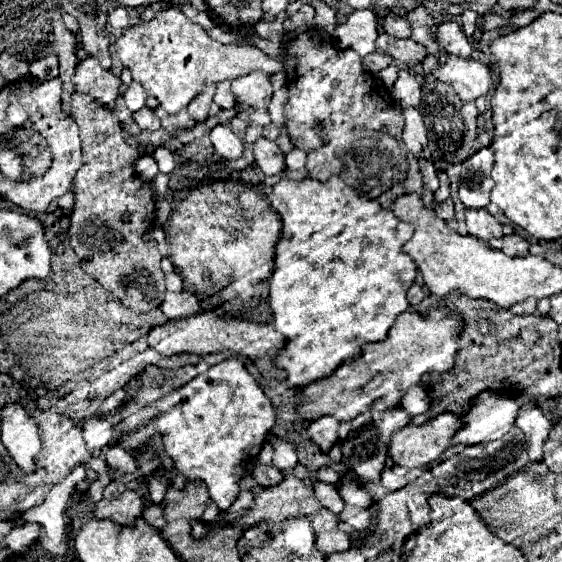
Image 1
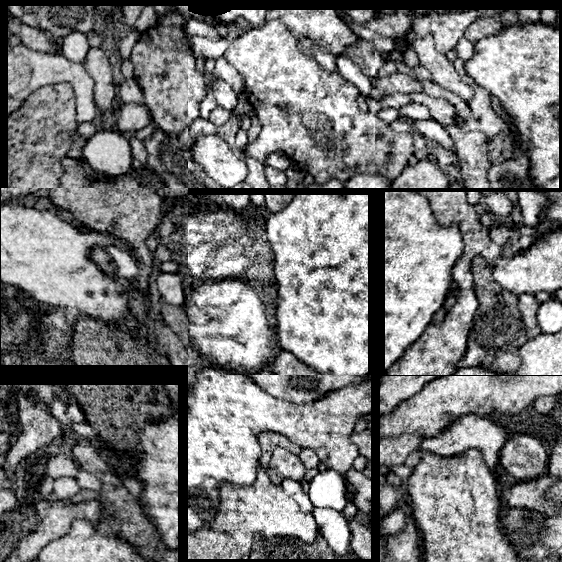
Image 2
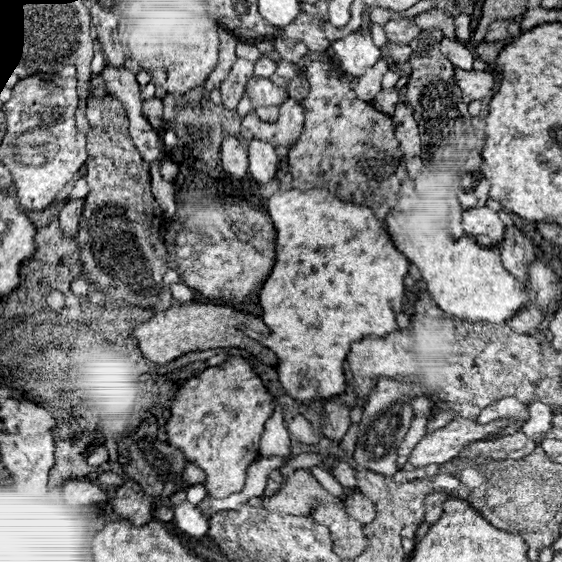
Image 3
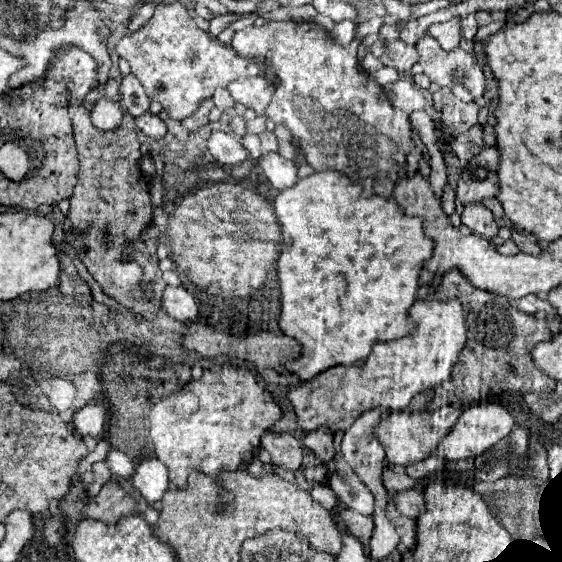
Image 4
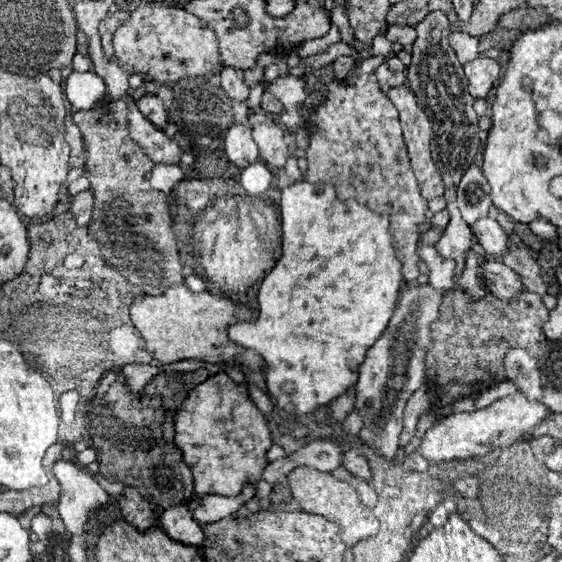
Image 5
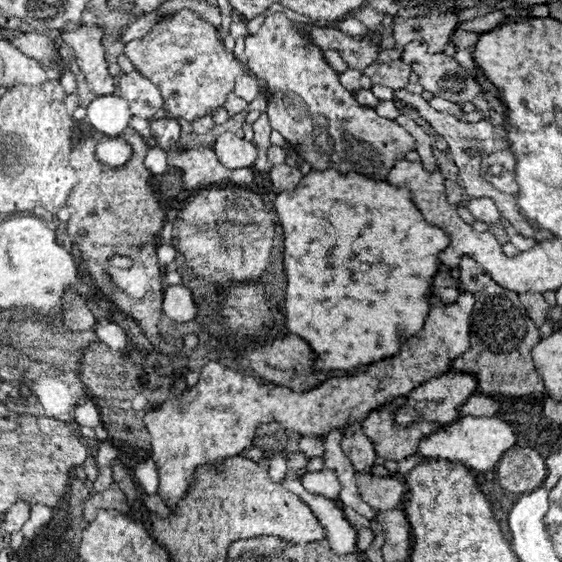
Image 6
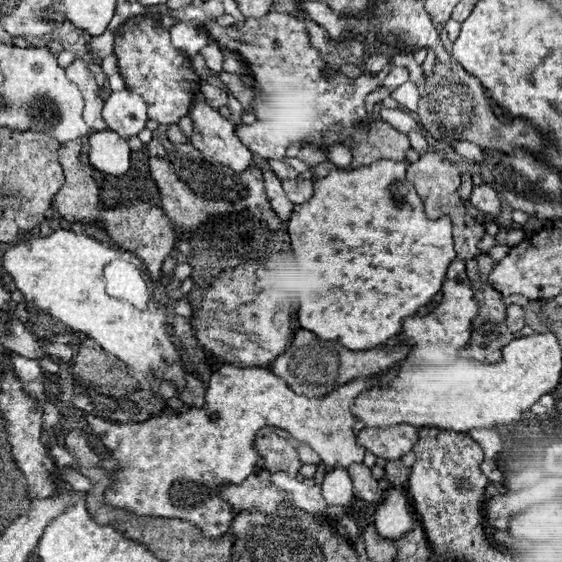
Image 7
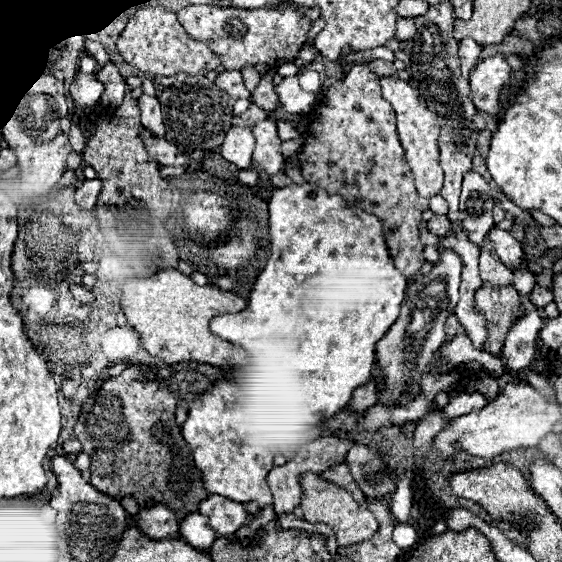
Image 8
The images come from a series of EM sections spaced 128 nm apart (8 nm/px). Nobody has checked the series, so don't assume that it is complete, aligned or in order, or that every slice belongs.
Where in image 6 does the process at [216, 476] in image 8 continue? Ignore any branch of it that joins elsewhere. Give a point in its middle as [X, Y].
[217, 419]

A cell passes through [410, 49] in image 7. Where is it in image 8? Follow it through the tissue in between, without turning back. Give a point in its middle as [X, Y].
[488, 79]

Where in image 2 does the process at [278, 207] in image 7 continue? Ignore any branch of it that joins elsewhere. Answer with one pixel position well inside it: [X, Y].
[256, 179]

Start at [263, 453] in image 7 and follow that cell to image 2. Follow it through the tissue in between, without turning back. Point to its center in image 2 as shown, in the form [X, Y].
[288, 467]

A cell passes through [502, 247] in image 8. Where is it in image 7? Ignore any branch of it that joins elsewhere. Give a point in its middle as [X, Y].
[485, 197]

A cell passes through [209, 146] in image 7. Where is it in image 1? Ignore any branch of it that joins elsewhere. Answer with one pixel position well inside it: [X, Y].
[226, 144]

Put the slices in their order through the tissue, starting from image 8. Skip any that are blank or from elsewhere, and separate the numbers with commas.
8, 5, 3, 1, 4, 6, 2, 7

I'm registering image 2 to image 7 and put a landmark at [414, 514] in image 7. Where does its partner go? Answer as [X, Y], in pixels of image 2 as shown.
[411, 521]

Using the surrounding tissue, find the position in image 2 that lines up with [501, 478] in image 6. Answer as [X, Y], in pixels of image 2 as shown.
[506, 466]

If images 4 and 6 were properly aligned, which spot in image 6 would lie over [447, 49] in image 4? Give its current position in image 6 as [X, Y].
[440, 60]

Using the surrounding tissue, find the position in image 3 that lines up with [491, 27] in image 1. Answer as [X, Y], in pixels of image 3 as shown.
[487, 34]

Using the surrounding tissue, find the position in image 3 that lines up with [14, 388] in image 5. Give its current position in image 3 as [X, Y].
[15, 411]

